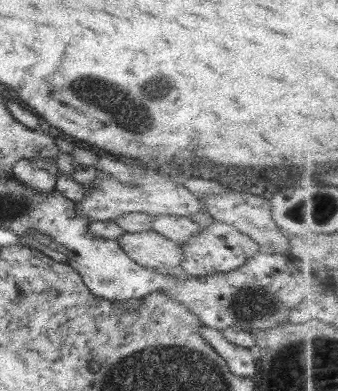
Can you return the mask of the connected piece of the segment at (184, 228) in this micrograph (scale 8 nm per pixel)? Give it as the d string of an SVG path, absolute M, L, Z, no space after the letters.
M152 215L151 230L166 239L173 241L177 246L183 245L191 235L199 233L201 226L186 217L172 215Z

